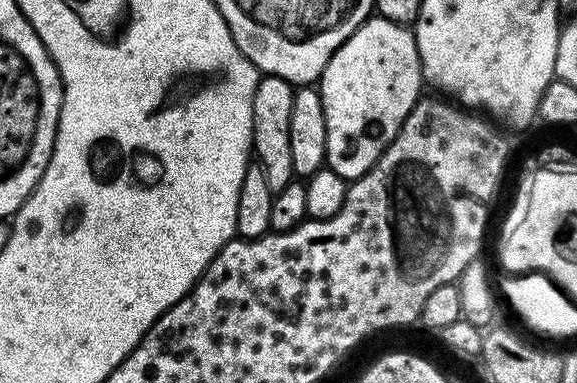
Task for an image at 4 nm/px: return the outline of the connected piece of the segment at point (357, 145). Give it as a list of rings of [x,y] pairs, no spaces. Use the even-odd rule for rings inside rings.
[[[380,17],[366,18],[365,24],[329,59],[319,80],[323,113],[327,121],[327,153],[325,162],[346,181],[360,179],[371,170],[394,135],[401,130],[403,121],[411,113],[417,100],[422,98],[423,76],[417,36],[408,26]]]

